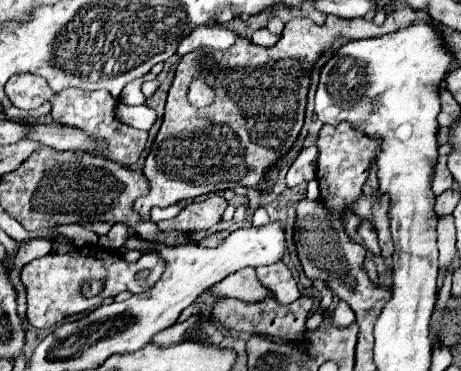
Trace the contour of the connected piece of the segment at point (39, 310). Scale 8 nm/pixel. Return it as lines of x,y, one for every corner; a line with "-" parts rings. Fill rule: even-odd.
84,246
76,248
68,254
56,254
50,252
42,258
32,260
22,268
22,282
28,290
28,322
34,328
50,328
72,314
82,314
86,310
94,310
100,306
102,300
116,296
124,290
130,290
134,294
144,292
144,284
138,280
140,270
148,270
152,266
152,256
144,254
138,262
130,264
124,258
120,258
116,252
102,250
98,246
-
84,280
106,280
106,288
102,294
94,298
84,298
78,292
78,286

